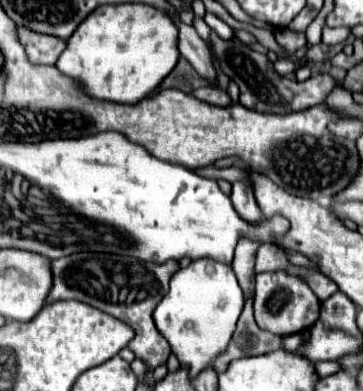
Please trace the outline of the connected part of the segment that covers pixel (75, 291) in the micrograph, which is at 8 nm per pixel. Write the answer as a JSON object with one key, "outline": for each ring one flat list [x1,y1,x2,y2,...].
{"outline":[[77,253,67,255,61,259,55,259,51,265,53,271,53,289,47,297,47,303,59,301,59,299,75,299,89,303,121,321,131,325,135,329,135,337,129,343,129,349,135,353,137,359,143,359,147,369,155,369,163,363,167,363,171,349,165,337,157,331,153,321,153,309,157,307,159,299,167,293,167,283,171,275,179,269,179,261,171,263,143,263,139,259,123,257,123,255,97,255,97,253]]}

